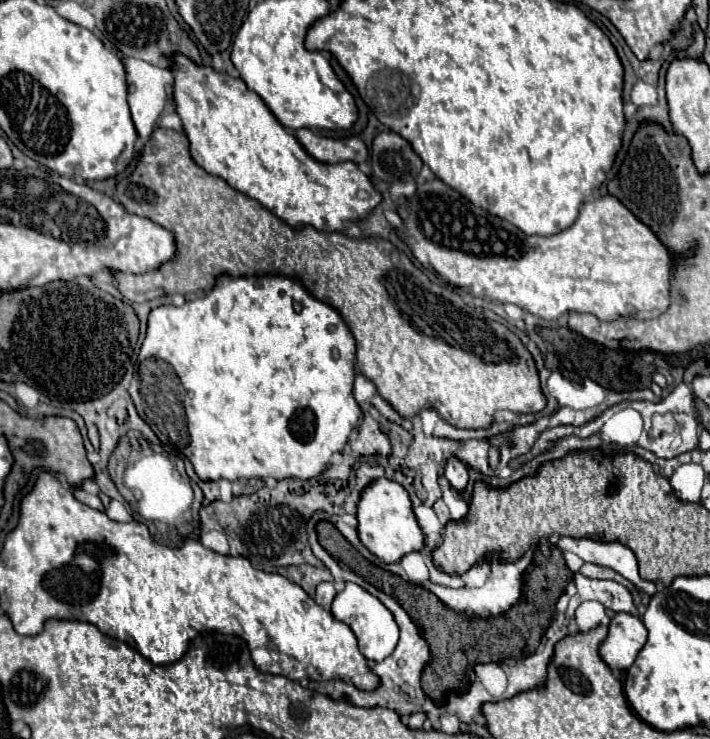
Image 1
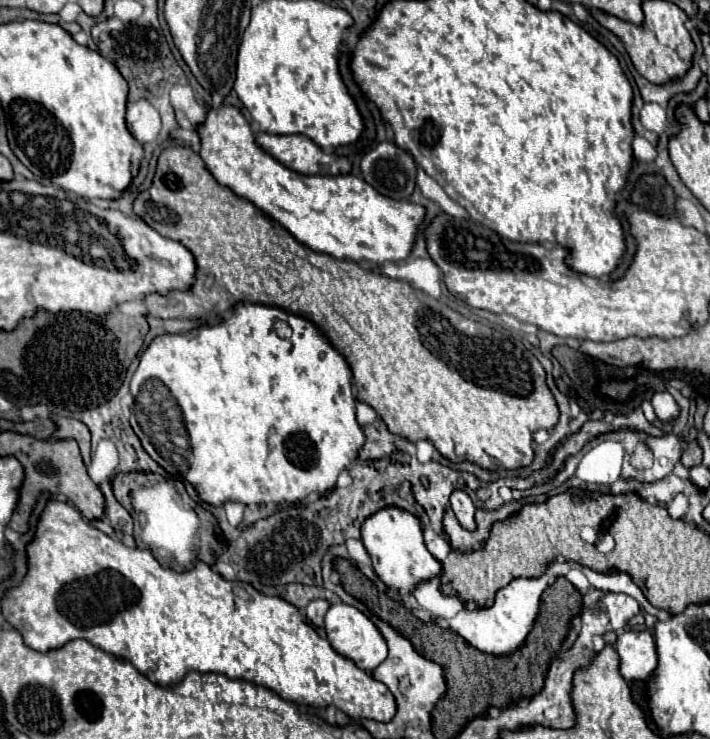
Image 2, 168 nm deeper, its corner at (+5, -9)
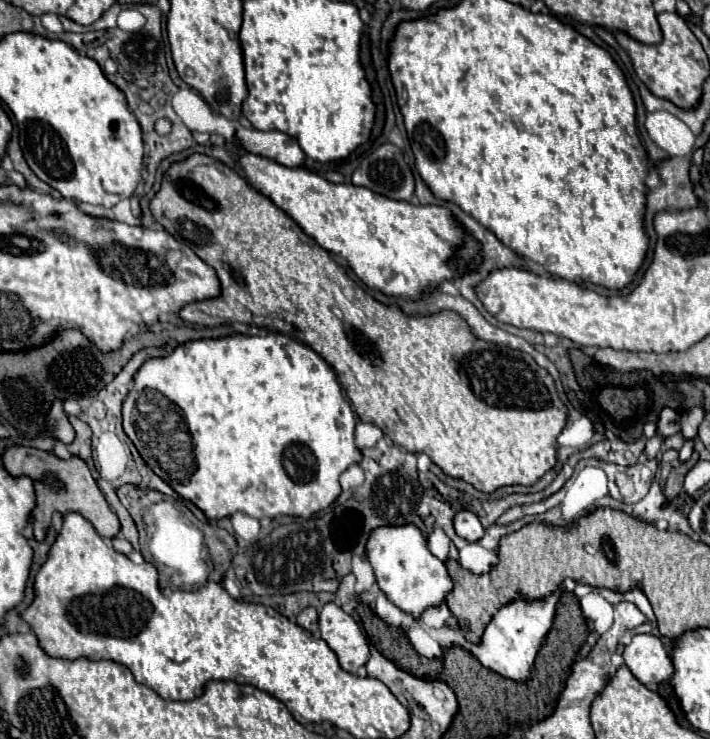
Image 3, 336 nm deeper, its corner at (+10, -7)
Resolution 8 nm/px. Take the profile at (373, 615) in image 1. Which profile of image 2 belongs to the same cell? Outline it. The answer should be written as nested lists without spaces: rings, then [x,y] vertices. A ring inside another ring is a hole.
[[[334,603],[334,605],[330,605],[330,609],[328,609],[326,617],[324,617],[324,623],[326,623],[326,635],[328,635],[330,645],[342,657],[354,661],[360,669],[374,671],[386,659],[388,649],[386,649],[384,637],[378,633],[374,623],[366,615],[362,615],[356,607],[346,605],[346,603]]]

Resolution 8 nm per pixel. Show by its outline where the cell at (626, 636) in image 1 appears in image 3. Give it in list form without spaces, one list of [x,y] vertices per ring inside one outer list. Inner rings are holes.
[[[635,635],[633,641],[625,645],[623,659],[633,677],[649,689],[673,675],[673,663],[657,635]]]

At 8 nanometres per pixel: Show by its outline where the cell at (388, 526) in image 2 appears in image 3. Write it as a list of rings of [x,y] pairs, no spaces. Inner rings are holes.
[[[413,523],[405,527],[377,527],[377,531],[371,531],[367,557],[383,593],[413,617],[421,617],[429,605],[441,605],[453,587],[443,561],[427,549],[425,535],[419,527],[413,527]]]

